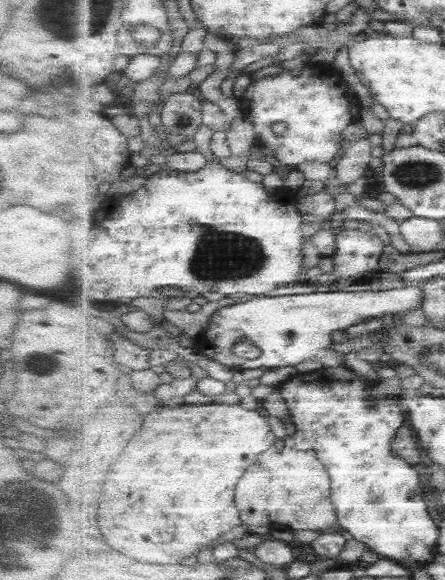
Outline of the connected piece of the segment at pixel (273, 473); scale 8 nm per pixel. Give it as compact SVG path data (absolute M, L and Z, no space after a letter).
M286 445L283 447L283 449L278 449L278 447L274 446L269 451L262 453L257 463L254 464L253 467L245 473L245 476L242 478L241 483L238 484L237 504L238 507L241 509L243 523L245 523L248 528L254 525L254 527L269 526L273 529L278 530L310 529L310 531L326 532L332 530L332 525L336 525L336 523L339 523L338 510L336 509L336 505L334 505L333 500L333 477L332 475L330 475L328 466L326 466L325 462L323 462L321 458L319 458L316 451L302 451L298 449L291 449Z

